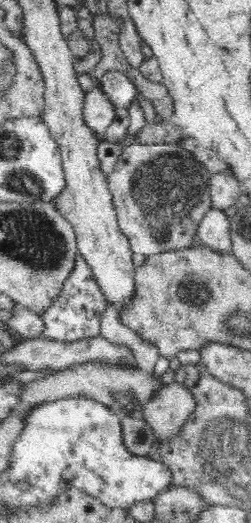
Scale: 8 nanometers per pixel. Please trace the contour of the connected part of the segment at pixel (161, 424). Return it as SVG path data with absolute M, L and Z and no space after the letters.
M172 383L141 409L140 416L153 431L154 442L163 445L178 435L193 408L193 397L181 385Z

